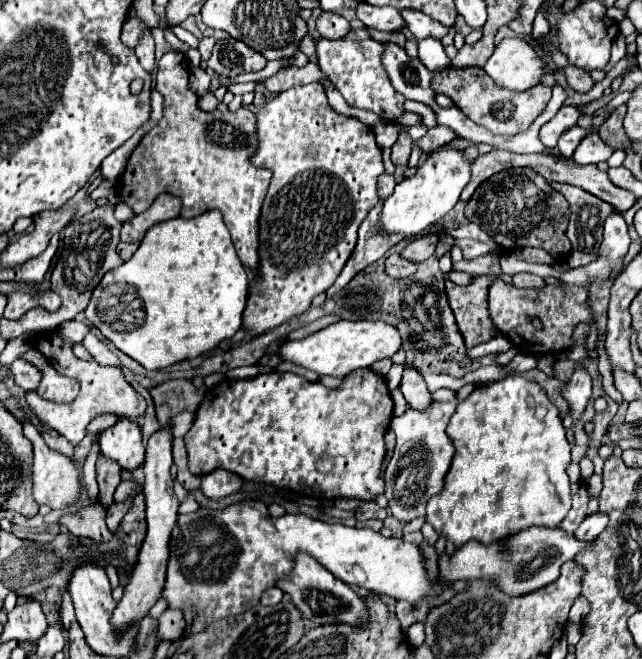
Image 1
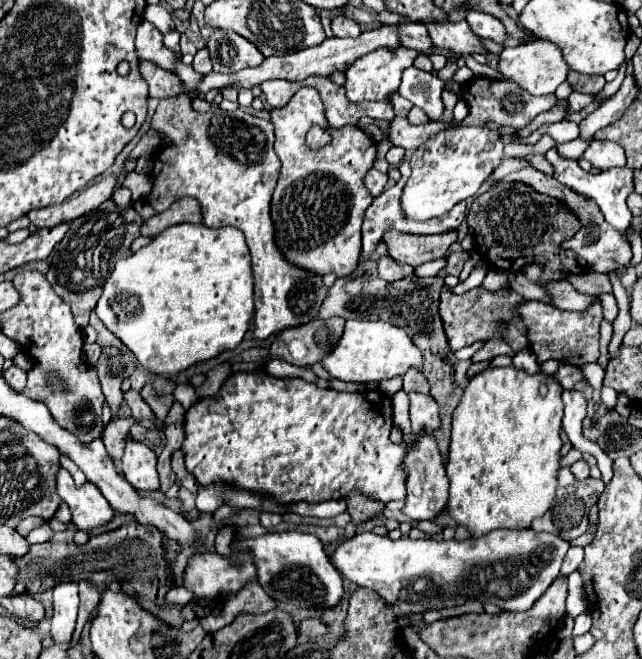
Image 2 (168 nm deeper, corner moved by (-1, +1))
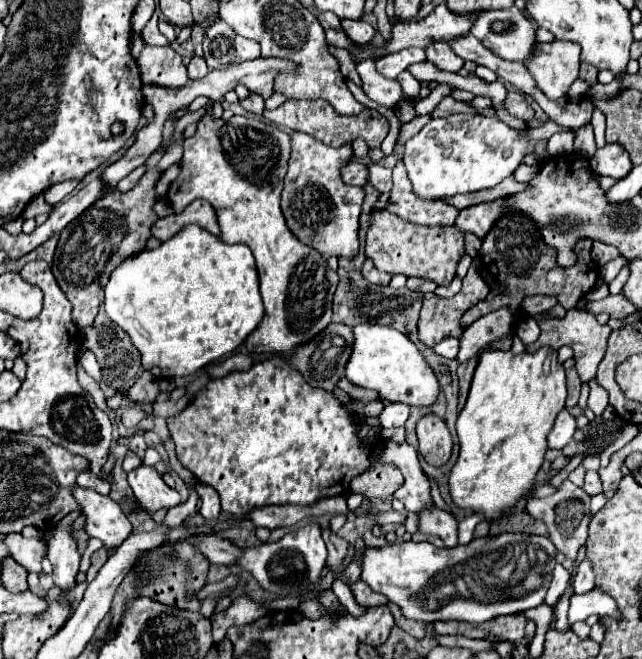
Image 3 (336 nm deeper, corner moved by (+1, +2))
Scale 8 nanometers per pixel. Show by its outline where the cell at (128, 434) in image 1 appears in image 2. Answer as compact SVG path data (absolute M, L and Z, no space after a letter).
M133 439L125 441L121 469L123 469L123 477L135 489L145 489L145 491L159 489L159 477L157 477L155 463L157 463L157 455L151 447L147 447L145 443L133 441Z

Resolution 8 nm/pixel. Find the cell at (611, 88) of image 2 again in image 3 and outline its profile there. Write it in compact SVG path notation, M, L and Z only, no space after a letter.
M591 124L585 126L585 128L579 128L577 132L577 138L575 138L575 152L579 154L585 154L585 156L593 156L595 154L595 140L593 140L593 128Z

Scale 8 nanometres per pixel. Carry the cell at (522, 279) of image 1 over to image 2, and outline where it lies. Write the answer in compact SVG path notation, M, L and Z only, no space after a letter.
M569 281L559 283L545 283L543 289L549 293L551 301L559 309L571 309L571 311L583 311L591 305L591 295L583 295L575 291L575 287Z

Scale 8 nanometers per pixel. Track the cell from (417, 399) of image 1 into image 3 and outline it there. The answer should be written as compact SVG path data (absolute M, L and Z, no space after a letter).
M427 414L417 422L419 452L431 466L443 466L451 458L453 438L441 418Z

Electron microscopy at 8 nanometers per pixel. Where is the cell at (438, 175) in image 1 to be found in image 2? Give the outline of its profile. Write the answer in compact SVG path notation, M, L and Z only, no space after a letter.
M487 127L447 129L433 135L411 157L411 177L401 195L403 215L411 221L427 221L441 217L459 201L473 197L479 185L499 165L503 157L503 143L499 135Z

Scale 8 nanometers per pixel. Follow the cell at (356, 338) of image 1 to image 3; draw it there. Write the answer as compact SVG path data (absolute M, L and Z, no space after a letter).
M359 324L353 328L355 348L347 362L347 380L353 384L379 392L385 402L403 402L407 406L431 406L439 396L439 380L417 346L399 330L391 326Z

